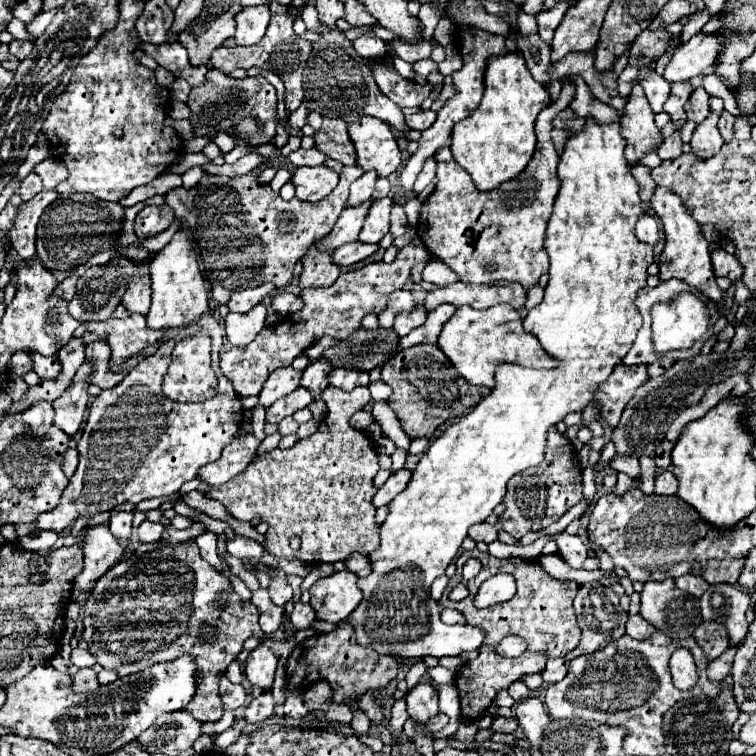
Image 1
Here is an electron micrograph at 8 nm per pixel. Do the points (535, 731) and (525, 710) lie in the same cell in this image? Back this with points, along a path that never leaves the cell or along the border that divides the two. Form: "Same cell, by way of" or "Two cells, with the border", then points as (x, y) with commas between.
Same cell, by way of (536, 721)

